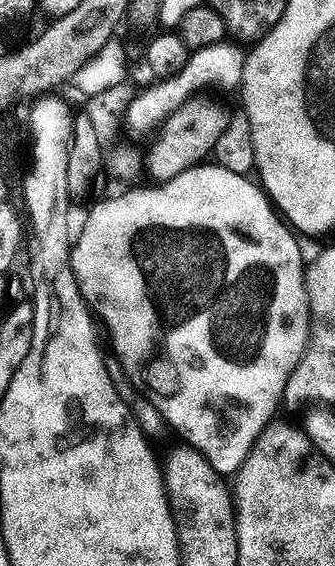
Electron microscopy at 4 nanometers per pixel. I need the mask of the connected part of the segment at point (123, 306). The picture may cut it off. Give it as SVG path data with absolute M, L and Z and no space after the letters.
M213 161L203 162L196 167L190 167L184 173L180 173L174 179L168 179L159 182L154 187L134 187L131 191L126 191L123 195L114 195L111 199L102 199L90 212L86 215L86 220L82 223L82 232L77 232L76 238L73 240L70 249L70 263L74 266L74 275L80 281L82 286L82 297L86 300L86 306L91 312L106 326L106 331L110 334L109 345L115 357L119 359L120 365L124 367L124 372L131 378L135 385L135 389L152 403L159 410L163 420L167 424L170 423L183 435L185 442L189 446L194 447L205 457L208 465L212 465L212 469L216 469L216 473L223 477L233 476L234 472L240 469L242 462L248 457L248 453L252 449L252 445L257 441L258 435L268 426L275 418L274 415L278 411L278 402L283 402L286 386L288 385L288 377L292 373L292 369L296 369L296 365L300 361L300 357L306 348L306 339L310 336L310 306L306 300L306 277L304 274L304 258L302 259L302 247L298 244L299 236L284 222L281 214L276 210L270 201L270 196L262 190L261 186L253 178L241 175L240 173L232 173L228 169L219 167Z

